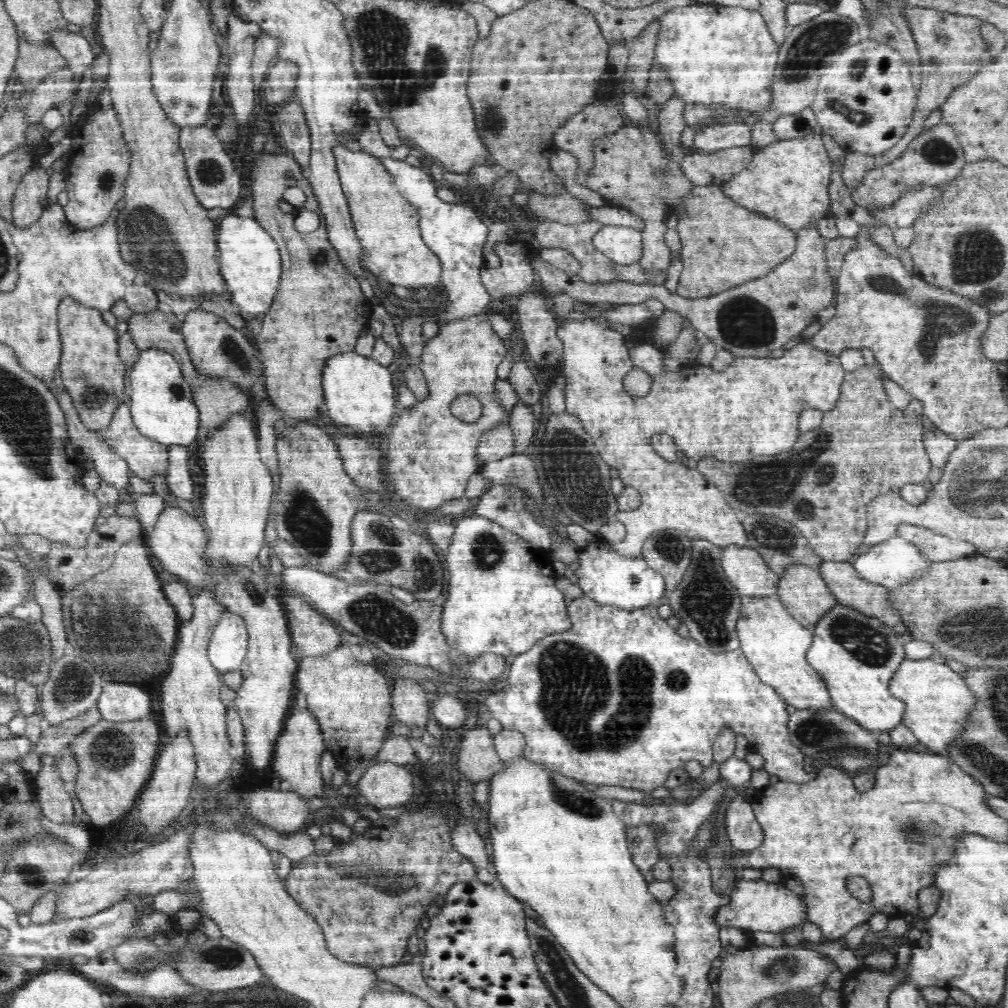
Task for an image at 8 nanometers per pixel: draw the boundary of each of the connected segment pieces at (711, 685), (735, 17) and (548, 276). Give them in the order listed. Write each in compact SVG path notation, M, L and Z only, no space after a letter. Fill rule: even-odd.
M588 595L573 599L566 610L572 629L564 633L550 635L538 641L532 649L517 656L512 660L508 669L507 685L501 691L493 689L492 694L481 695L482 704L486 710L498 719L503 728L510 731L518 731L525 736L524 758L540 765L546 765L546 769L554 769L562 775L576 779L579 782L588 782L596 786L624 786L642 790L649 794L659 786L663 786L668 774L676 768L684 768L688 761L698 761L708 768L713 761L713 744L722 730L733 730L733 733L745 736L752 752L761 754L765 761L765 767L770 775L777 775L780 781L802 784L814 780L815 775L804 771L804 765L808 761L801 750L793 745L789 737L788 704L778 696L776 689L762 683L756 674L754 667L745 657L740 648L723 653L714 653L704 648L692 637L684 638L676 633L676 629L668 626L664 618L660 618L657 604L635 610L622 610L618 606L602 606L600 602L592 600Z
M714 3L696 4L672 10L658 20L661 30L654 47L655 64L671 79L672 96L680 97L688 106L700 104L710 109L736 107L762 111L767 107L771 98L771 83L775 80L779 49L760 12Z
M814 225L809 229L800 229L796 238L794 254L775 266L766 277L704 298L682 298L667 284L587 284L577 275L571 276L544 262L539 253L533 253L528 259L537 274L535 288L541 289L544 294L567 294L587 304L631 305L648 300L660 301L665 310L688 317L690 324L709 337L709 342L717 345L720 350L727 350L735 357L762 358L768 357L772 350L782 348L788 340L801 336L809 322L815 320L821 310L830 306L834 298L836 284L832 282L824 256L826 239Z

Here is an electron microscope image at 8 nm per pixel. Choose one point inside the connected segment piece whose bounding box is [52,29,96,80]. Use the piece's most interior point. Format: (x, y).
(75, 49)

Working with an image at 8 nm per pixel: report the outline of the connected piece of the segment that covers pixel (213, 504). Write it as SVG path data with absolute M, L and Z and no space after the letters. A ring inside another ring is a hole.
M244 412L240 414L232 414L230 418L226 420L219 428L212 430L210 432L210 440L205 442L204 445L204 460L205 471L206 471L206 483L205 483L205 493L204 494L204 522L206 523L206 528L208 528L208 538L210 538L210 546L205 550L206 560L224 560L229 563L229 566L255 566L259 557L259 552L261 551L265 542L265 528L268 522L271 506L272 491L277 481L277 477L272 475L269 467L265 465L264 462L260 462L260 455L258 454L258 448L256 448L256 430L254 430L254 422L252 420L246 420Z

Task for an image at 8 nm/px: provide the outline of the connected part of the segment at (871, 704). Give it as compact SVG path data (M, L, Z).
M840 603L814 626L813 643L806 653L808 665L818 671L829 690L833 708L876 735L880 732L889 733L890 729L897 728L904 722L906 705L889 693L889 682L905 658L904 642L900 634L894 633L894 629L886 628L878 618L867 618Z

